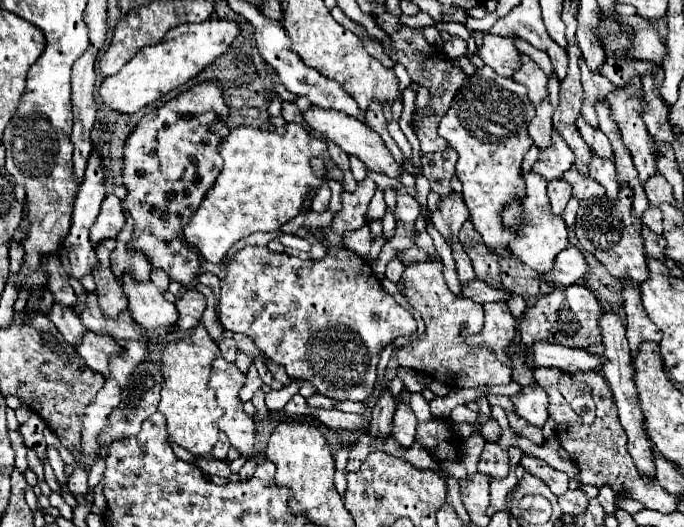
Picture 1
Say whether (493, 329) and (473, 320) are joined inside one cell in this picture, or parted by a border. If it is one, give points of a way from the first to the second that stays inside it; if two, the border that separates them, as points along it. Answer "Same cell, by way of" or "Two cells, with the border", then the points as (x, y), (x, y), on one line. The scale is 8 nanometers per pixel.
Two cells, with the border (482, 304), (484, 309), (483, 330), (475, 336), (470, 336), (466, 342), (470, 346), (474, 346), (474, 348), (489, 348), (497, 357)

